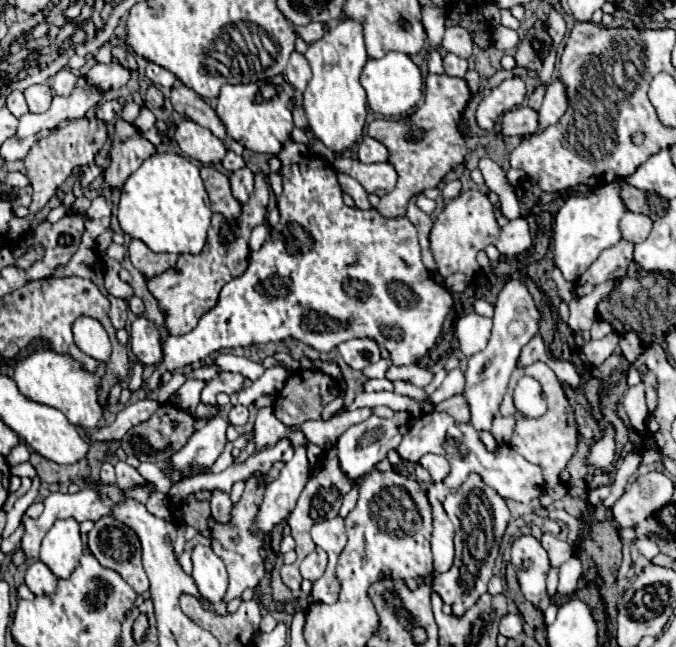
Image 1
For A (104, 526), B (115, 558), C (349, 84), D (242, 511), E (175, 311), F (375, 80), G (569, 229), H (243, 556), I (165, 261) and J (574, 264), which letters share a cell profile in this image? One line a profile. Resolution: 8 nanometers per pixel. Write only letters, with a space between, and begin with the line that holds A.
A B
C
D H
E
F
G J
I

